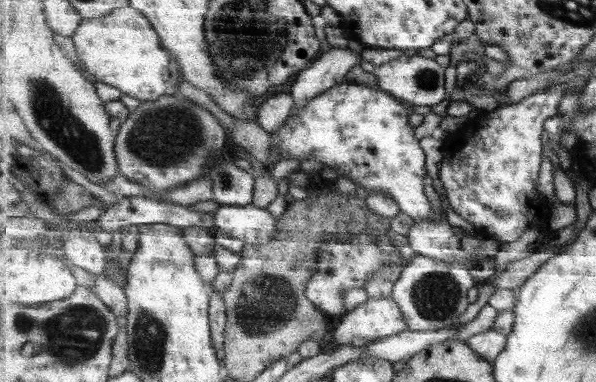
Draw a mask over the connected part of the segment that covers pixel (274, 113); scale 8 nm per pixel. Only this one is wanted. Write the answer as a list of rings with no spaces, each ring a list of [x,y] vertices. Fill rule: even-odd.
[[[291,93],[267,98],[261,105],[257,122],[272,134],[279,131],[292,115],[296,103]]]

